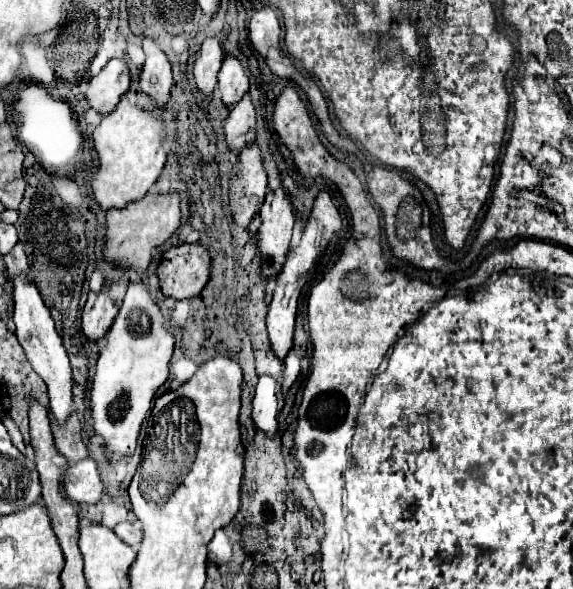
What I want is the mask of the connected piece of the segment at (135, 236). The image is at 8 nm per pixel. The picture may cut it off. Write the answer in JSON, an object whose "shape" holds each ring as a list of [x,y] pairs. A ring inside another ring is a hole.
{"shape":[[[165,192],[165,194],[147,194],[137,202],[129,202],[125,208],[107,210],[107,246],[105,256],[123,266],[131,266],[135,270],[145,270],[151,262],[153,248],[165,244],[173,232],[181,226],[181,192]]]}

